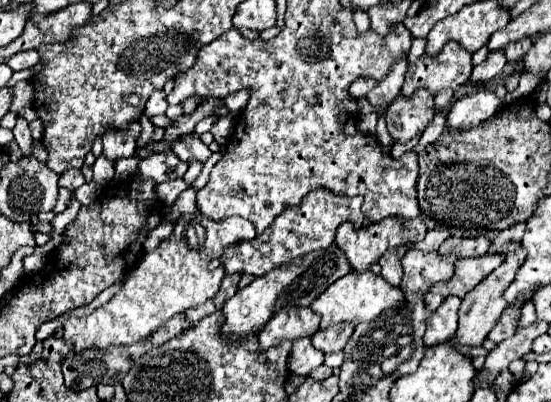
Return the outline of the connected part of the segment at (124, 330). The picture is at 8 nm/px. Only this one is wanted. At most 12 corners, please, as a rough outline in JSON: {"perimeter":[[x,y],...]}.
{"perimeter":[[176,220],[110,302],[66,318],[74,350],[134,344],[216,294],[250,220]]}

